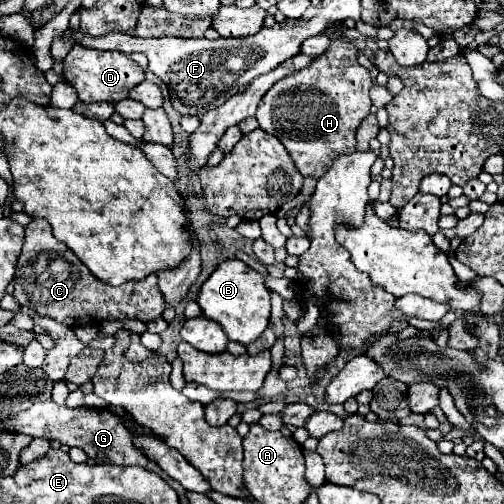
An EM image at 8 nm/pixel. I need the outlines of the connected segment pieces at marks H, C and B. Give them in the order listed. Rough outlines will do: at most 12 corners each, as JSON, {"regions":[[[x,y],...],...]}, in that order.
{"regions":[[[349,39],[275,83],[255,117],[303,177],[355,151],[371,107]],[[45,219],[25,227],[13,297],[69,327],[149,323],[157,275],[105,285]],[[239,259],[223,261],[197,303],[229,341],[269,325],[269,289]]]}

